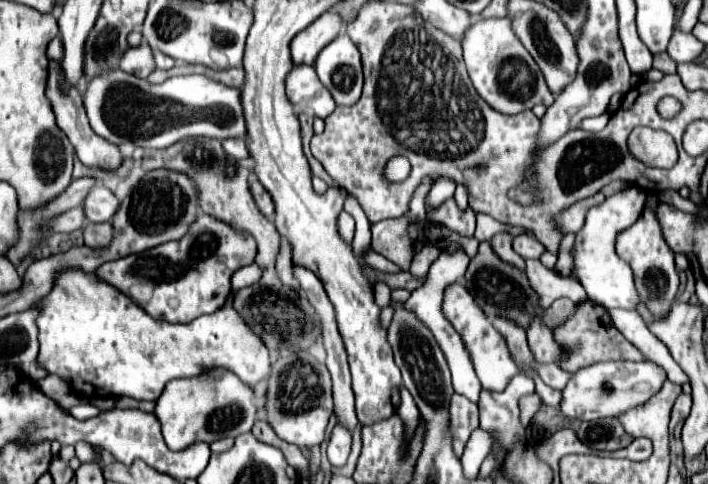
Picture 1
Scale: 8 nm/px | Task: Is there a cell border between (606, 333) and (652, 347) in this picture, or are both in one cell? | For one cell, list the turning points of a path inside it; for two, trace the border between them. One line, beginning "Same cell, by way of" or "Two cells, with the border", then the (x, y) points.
Two cells, with the border (608, 311), (608, 314), (612, 319), (612, 324), (614, 324), (614, 326), (624, 335), (624, 338), (626, 338), (628, 342), (631, 342), (647, 359)

